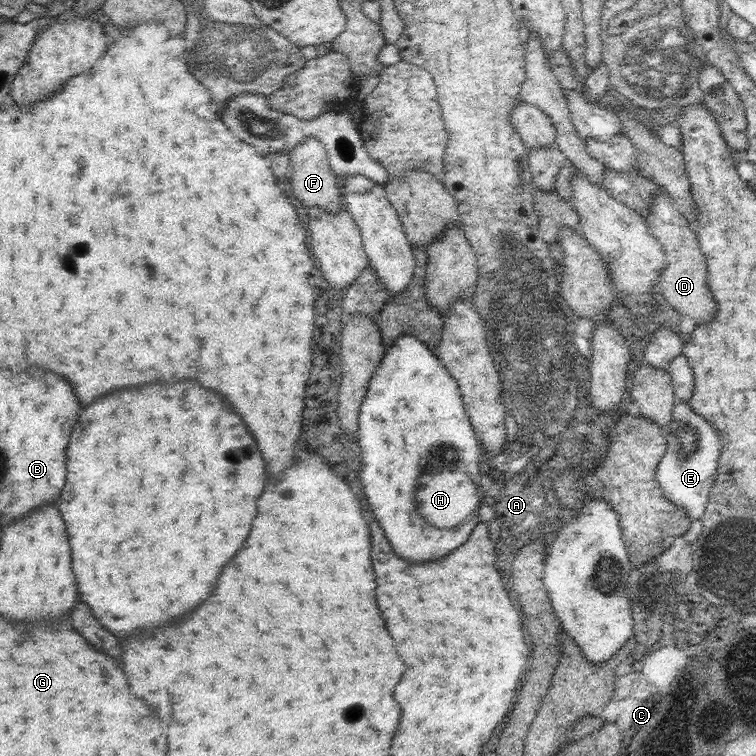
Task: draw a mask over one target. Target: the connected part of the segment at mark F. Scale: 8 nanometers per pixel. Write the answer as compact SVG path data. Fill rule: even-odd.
M309 136L302 144L289 152L291 164L291 188L304 206L317 206L330 214L336 214L344 206L342 185L334 176L326 149L315 136Z

